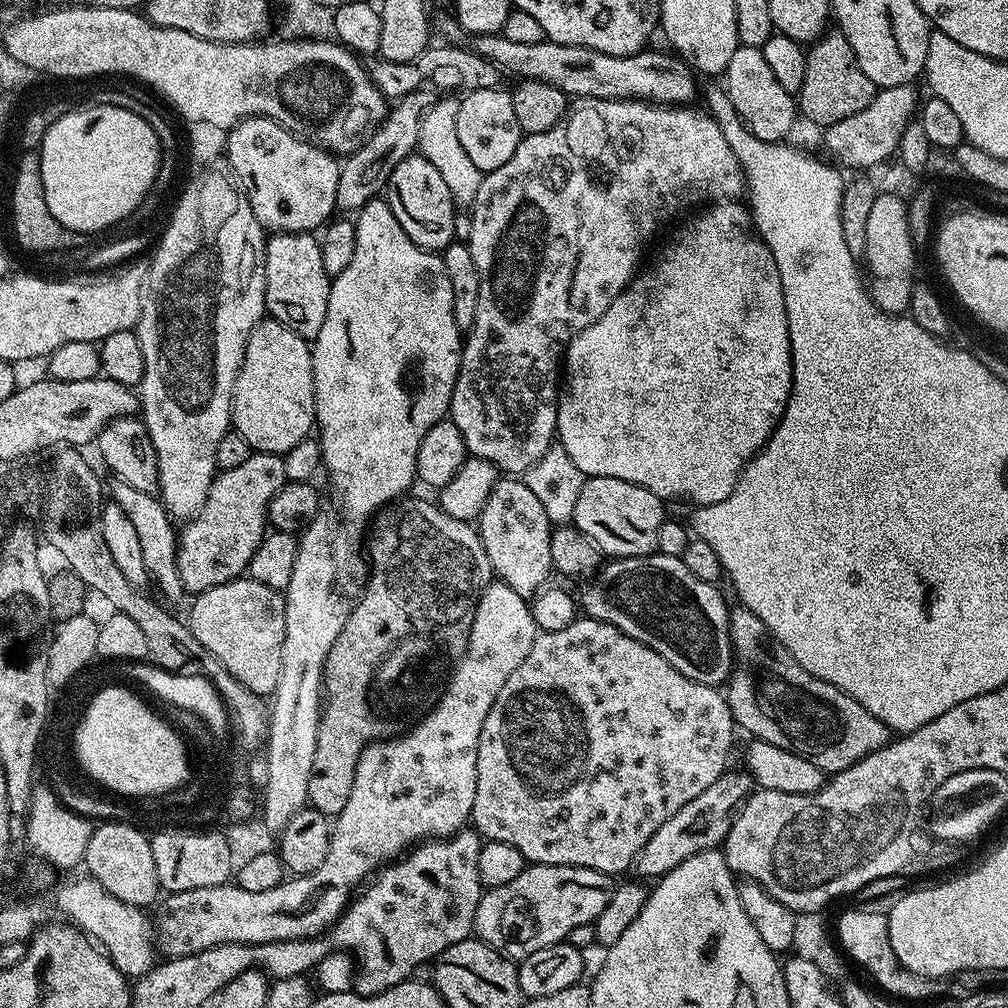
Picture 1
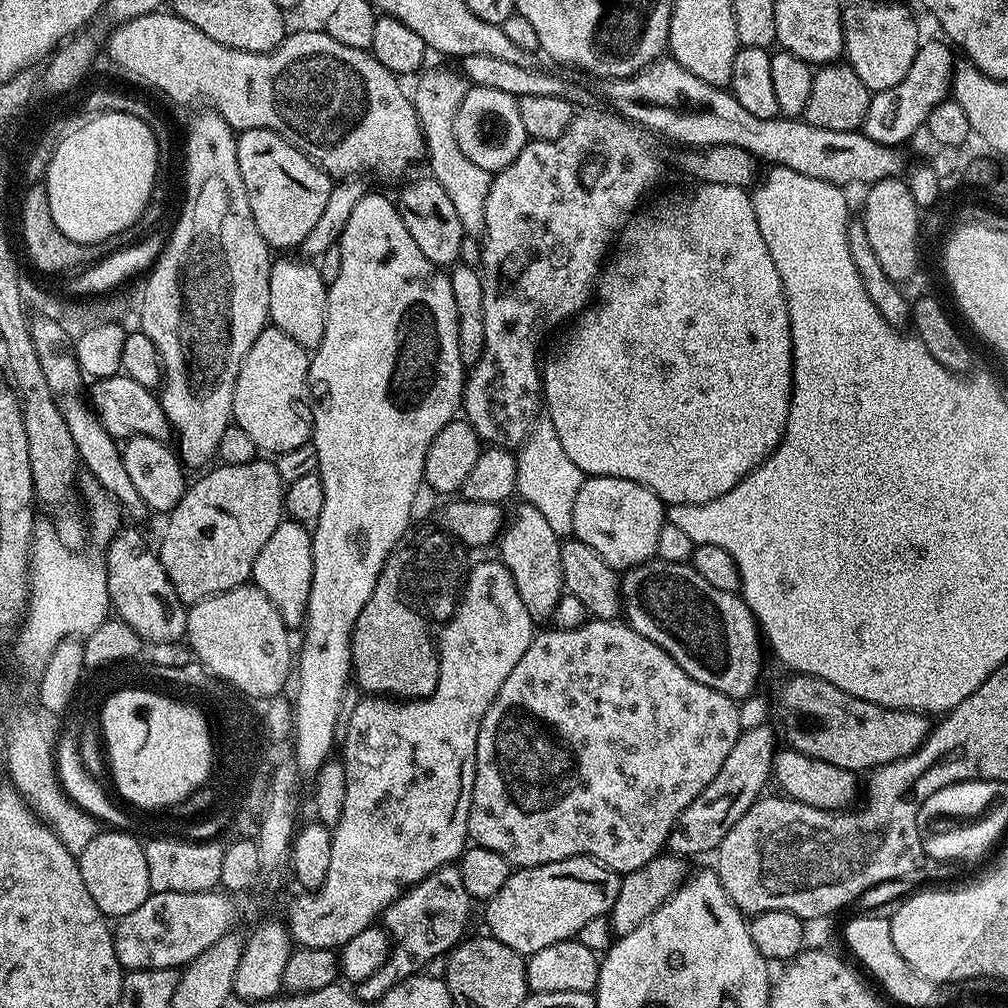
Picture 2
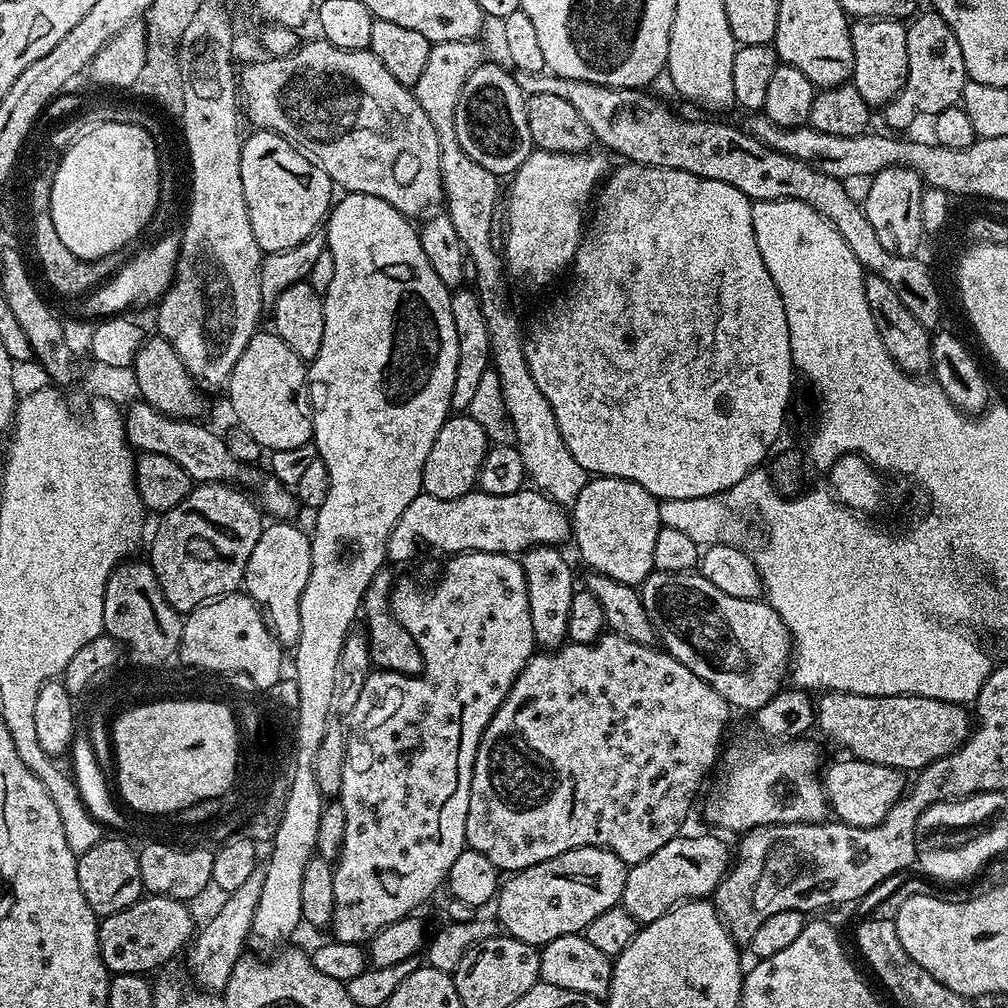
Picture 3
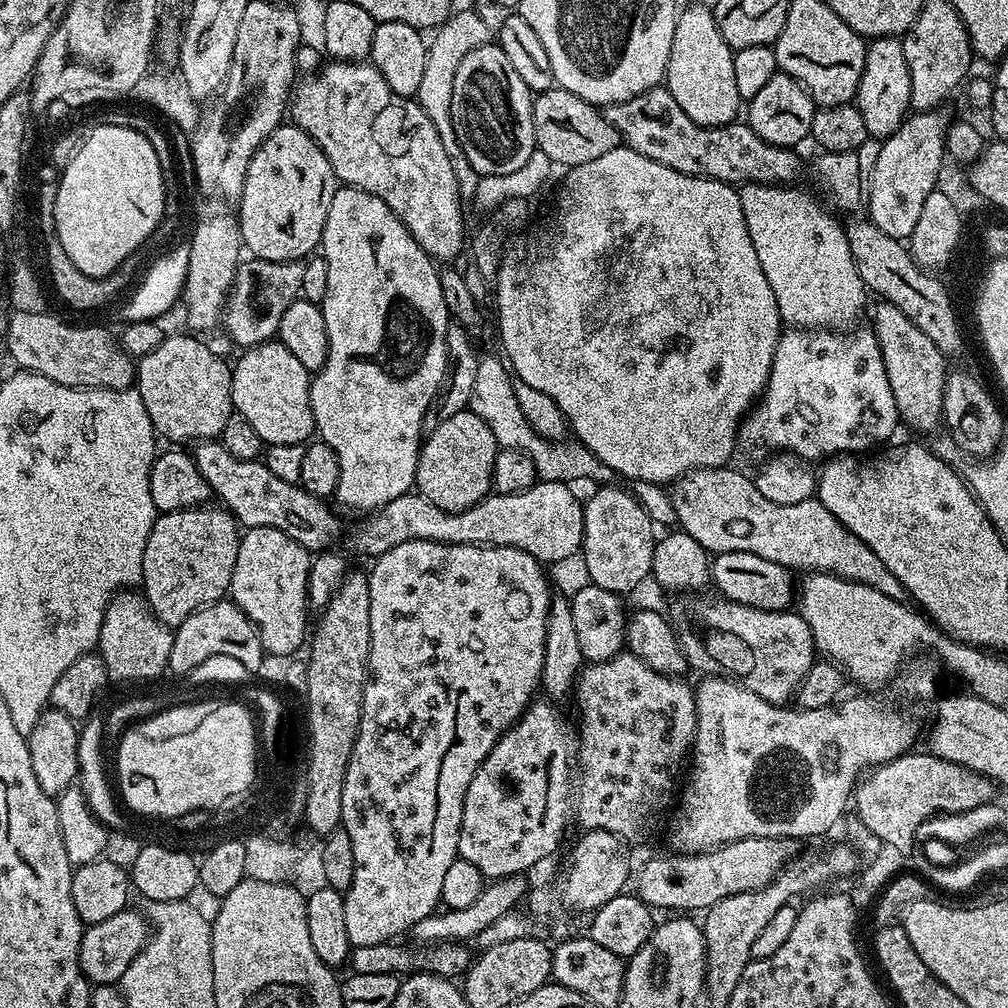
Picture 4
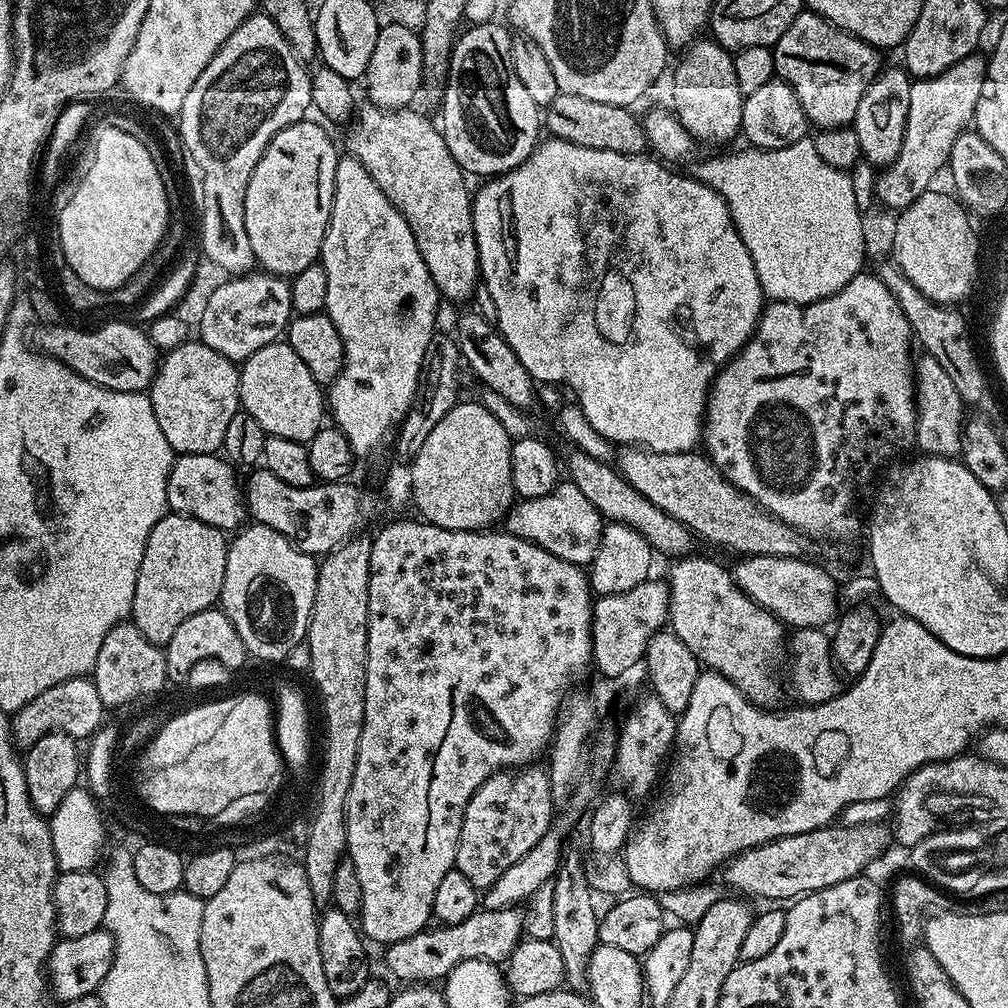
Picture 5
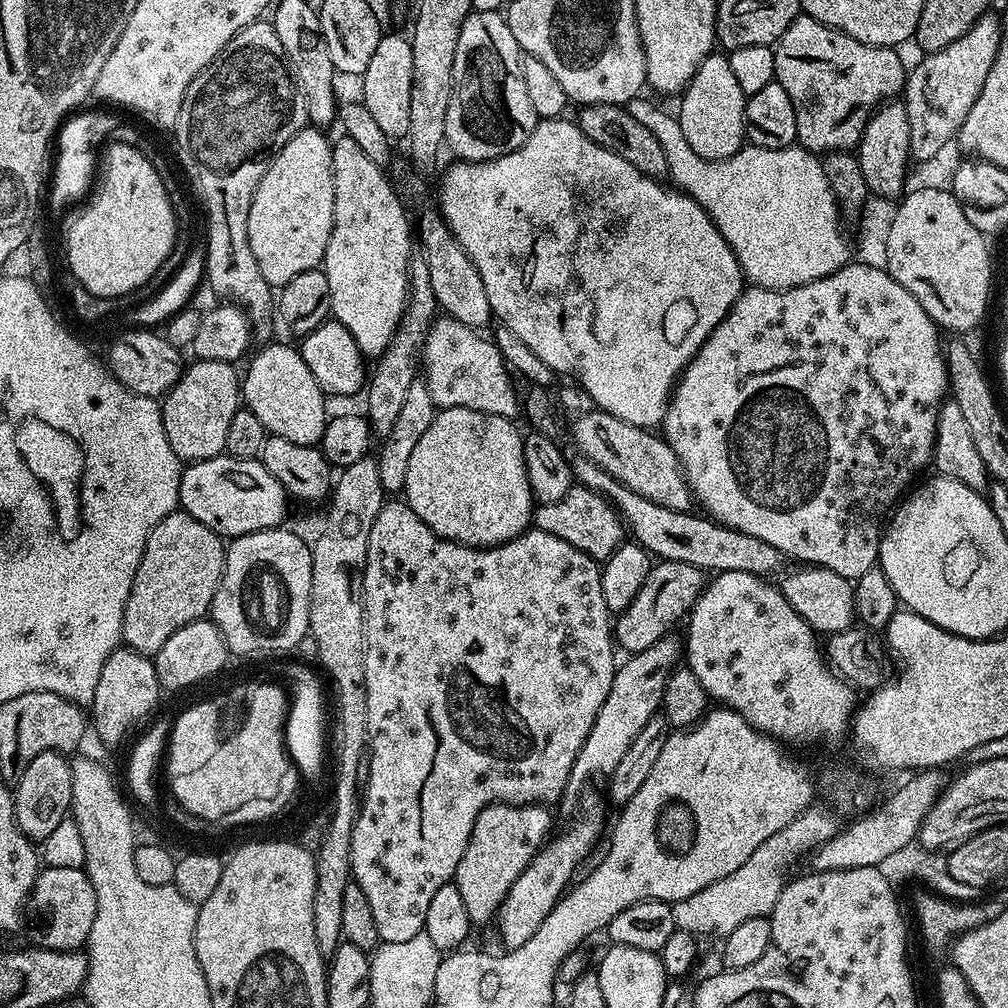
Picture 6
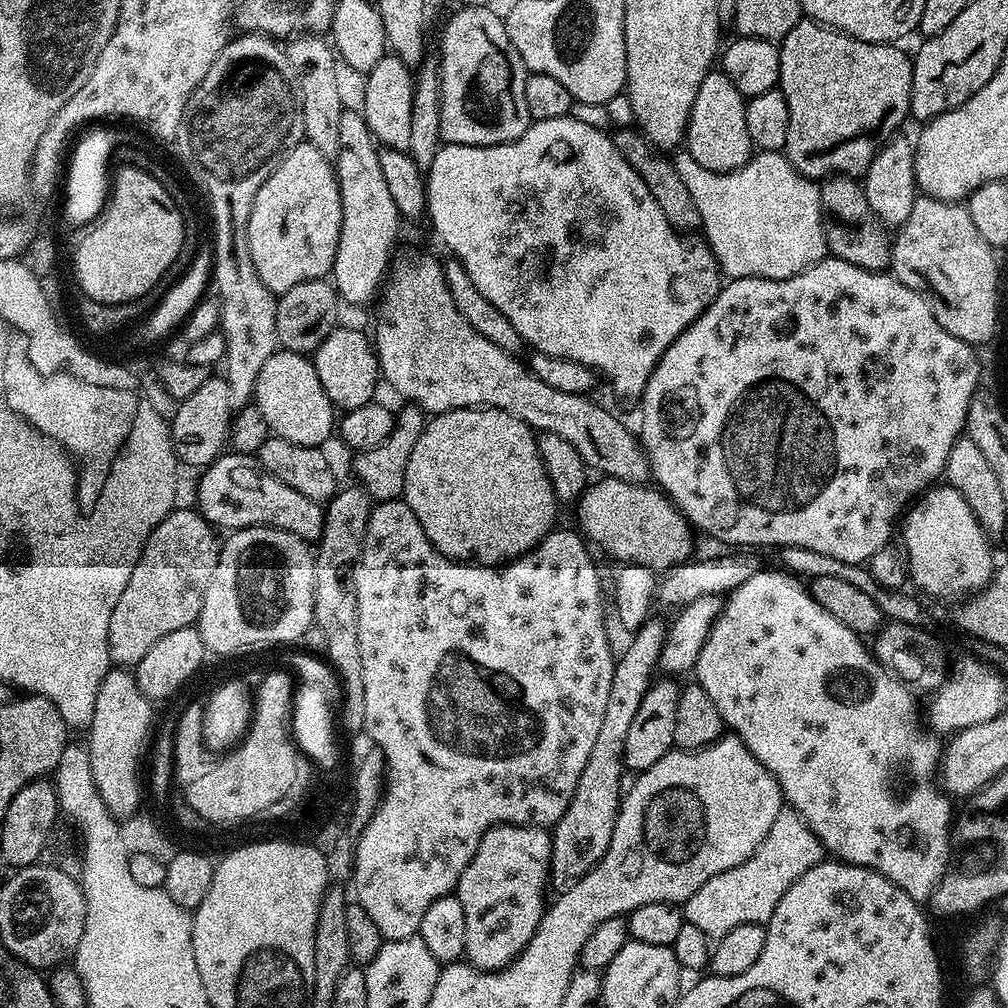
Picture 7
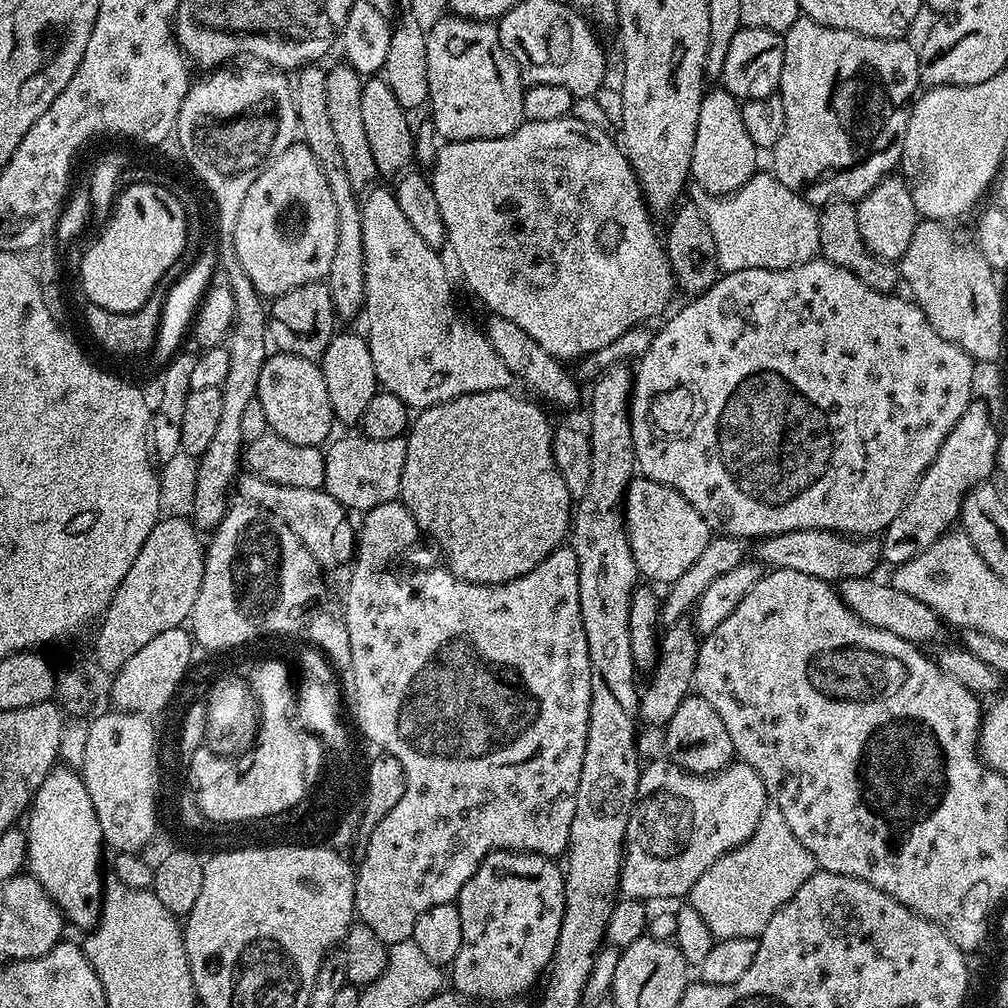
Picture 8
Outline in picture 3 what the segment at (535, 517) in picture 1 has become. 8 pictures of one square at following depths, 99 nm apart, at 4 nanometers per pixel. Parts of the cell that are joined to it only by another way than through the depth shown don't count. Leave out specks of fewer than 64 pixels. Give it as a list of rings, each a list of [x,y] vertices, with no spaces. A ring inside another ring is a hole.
[[[533,546],[522,556],[530,602],[530,626],[537,645],[544,650],[555,650],[568,640],[570,602],[578,591],[578,584],[572,581],[572,568],[560,551],[556,546]]]

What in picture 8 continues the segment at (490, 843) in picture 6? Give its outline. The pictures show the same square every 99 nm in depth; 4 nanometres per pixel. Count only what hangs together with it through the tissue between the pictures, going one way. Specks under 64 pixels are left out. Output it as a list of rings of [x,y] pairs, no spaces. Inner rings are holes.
[[[497,850],[482,861],[470,882],[462,886],[454,901],[458,914],[462,914],[462,946],[450,965],[450,984],[459,995],[473,1002],[508,1000],[530,991],[540,971],[542,976],[551,965],[564,921],[564,872],[556,864],[559,863],[553,857],[538,852]]]

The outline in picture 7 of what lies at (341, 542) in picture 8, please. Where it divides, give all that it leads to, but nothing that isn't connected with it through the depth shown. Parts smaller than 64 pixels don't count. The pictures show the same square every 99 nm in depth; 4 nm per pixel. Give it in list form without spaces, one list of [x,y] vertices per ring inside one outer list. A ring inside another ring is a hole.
[[[233,451],[221,454],[199,476],[194,504],[213,529],[235,530],[264,524],[268,528],[286,530],[305,542],[319,541],[320,531],[324,529],[324,508],[317,501],[306,498],[306,494],[290,490],[286,482],[278,482],[278,478],[254,466],[252,456]]]

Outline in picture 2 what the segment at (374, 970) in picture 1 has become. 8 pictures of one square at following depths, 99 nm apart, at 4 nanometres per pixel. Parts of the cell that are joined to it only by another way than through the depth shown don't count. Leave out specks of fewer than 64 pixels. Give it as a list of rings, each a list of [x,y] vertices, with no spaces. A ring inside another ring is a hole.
[[[445,866],[431,872],[417,884],[407,888],[389,908],[382,913],[382,927],[388,933],[391,944],[388,960],[366,982],[358,986],[358,995],[362,1000],[382,998],[398,982],[417,975],[431,960],[443,957],[465,939],[464,927],[468,924],[468,911],[474,907],[474,901],[468,895],[466,886],[462,886],[462,874],[459,867]]]

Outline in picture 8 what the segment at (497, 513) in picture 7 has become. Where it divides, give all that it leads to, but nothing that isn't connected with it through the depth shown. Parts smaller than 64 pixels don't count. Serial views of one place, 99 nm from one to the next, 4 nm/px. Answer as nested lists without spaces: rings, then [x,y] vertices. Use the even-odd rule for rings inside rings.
[[[503,388],[502,390],[488,390],[478,394],[466,394],[445,404],[435,404],[429,408],[421,408],[415,413],[406,433],[406,466],[402,466],[402,486],[400,487],[399,501],[407,506],[414,522],[420,527],[421,533],[434,545],[439,559],[458,578],[471,584],[505,584],[514,578],[522,578],[530,574],[538,566],[538,562],[546,559],[554,549],[565,543],[572,526],[574,515],[574,498],[570,490],[566,490],[566,482],[562,482],[562,474],[558,474],[558,466],[554,462],[552,453],[552,433],[554,424],[548,421],[545,409],[531,399],[523,400],[515,396],[515,391]]]

